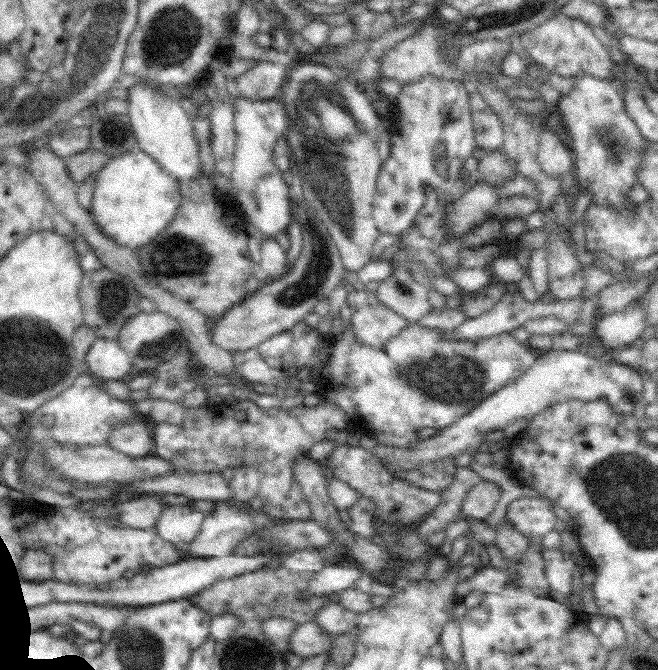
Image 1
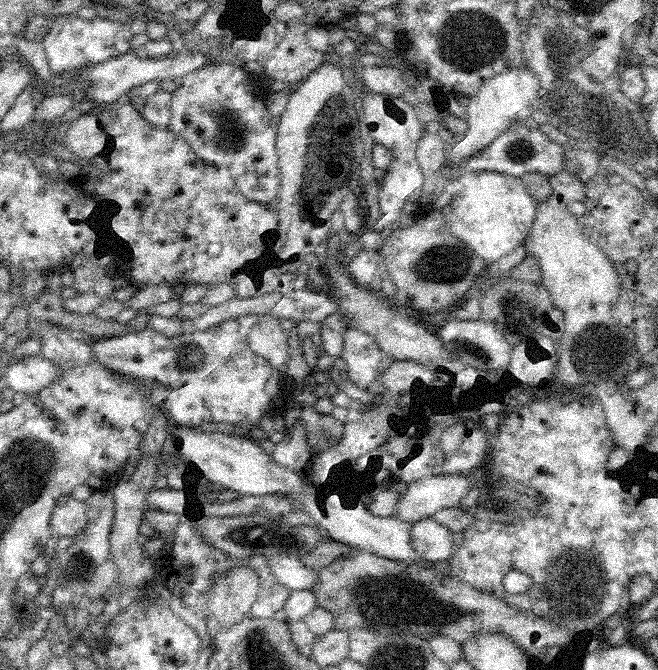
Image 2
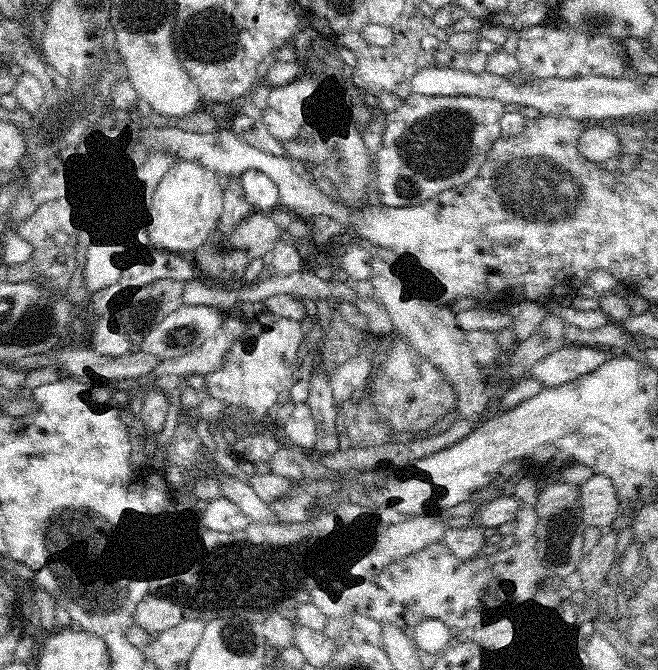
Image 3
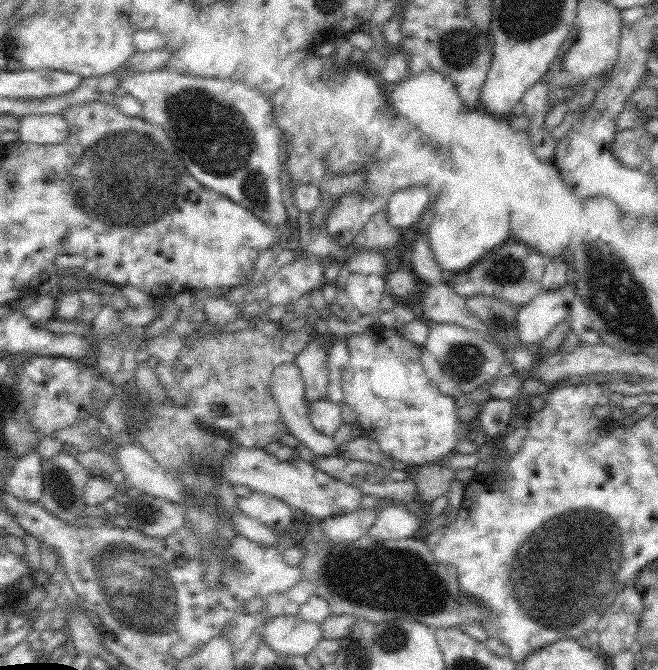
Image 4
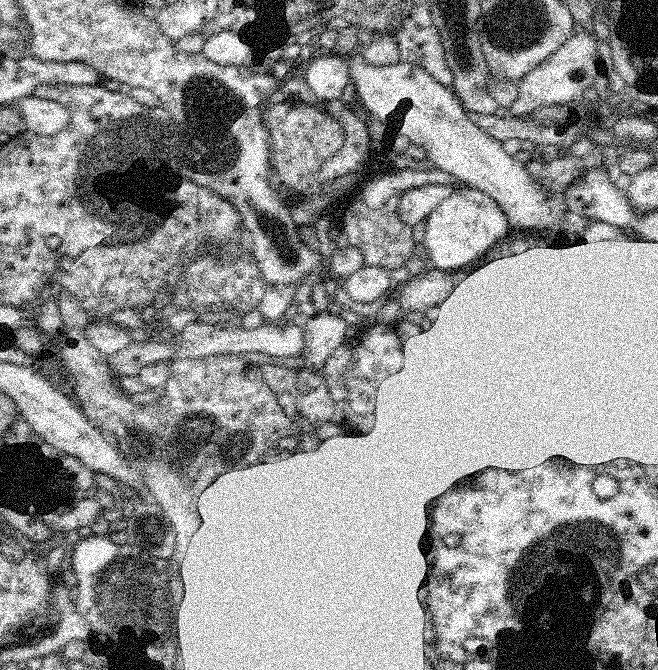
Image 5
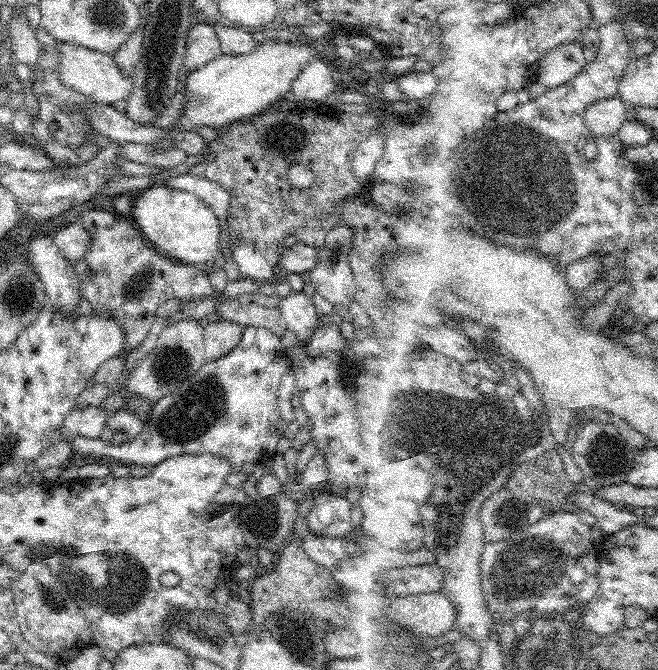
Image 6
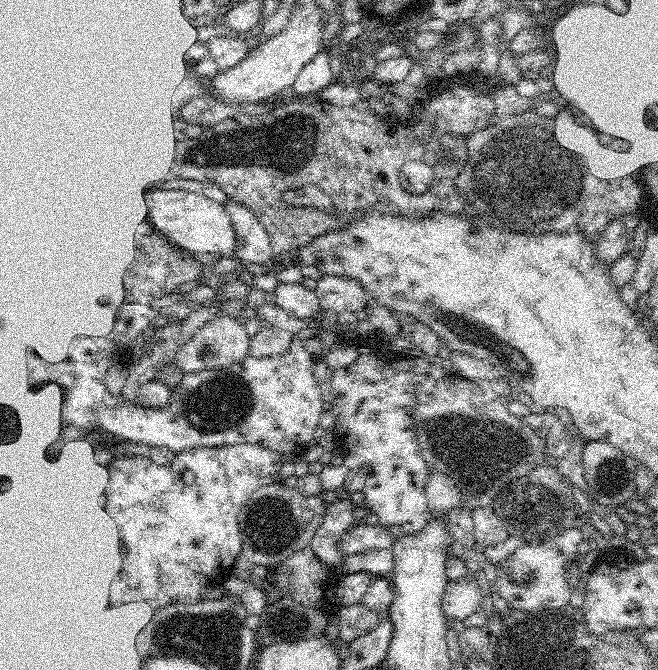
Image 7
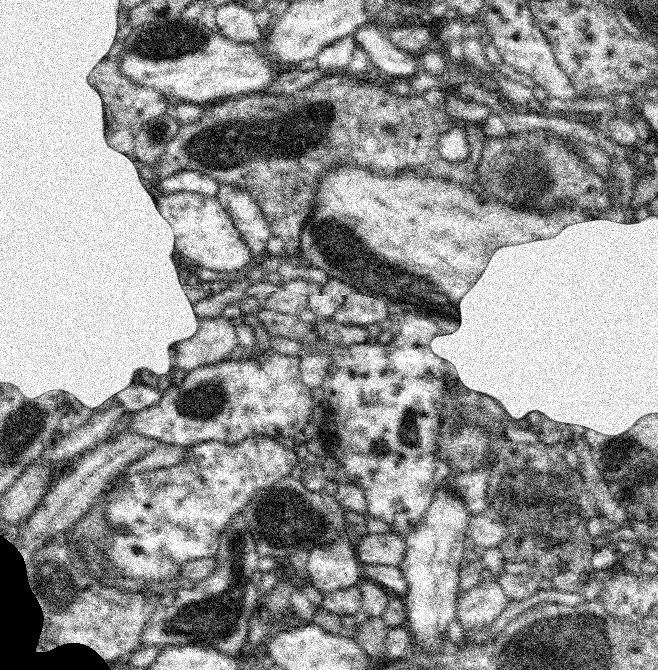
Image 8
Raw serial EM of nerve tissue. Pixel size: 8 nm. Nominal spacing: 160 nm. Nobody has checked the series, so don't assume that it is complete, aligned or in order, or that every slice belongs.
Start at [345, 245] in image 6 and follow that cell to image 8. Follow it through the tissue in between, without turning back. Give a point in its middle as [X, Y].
[362, 307]

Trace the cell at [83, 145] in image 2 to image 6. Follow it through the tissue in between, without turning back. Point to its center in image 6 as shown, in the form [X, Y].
[605, 119]

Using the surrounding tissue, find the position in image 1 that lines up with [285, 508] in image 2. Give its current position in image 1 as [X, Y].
[341, 496]

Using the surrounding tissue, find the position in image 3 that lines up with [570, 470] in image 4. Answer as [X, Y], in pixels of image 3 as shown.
[75, 458]

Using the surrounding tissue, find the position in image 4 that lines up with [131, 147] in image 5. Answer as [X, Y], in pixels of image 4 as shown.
[119, 155]

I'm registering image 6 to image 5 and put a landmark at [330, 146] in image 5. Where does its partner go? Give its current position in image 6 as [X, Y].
[298, 148]

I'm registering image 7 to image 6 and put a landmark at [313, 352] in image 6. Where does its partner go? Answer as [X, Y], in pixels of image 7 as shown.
[353, 354]

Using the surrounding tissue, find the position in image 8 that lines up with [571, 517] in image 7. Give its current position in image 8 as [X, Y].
[573, 510]

